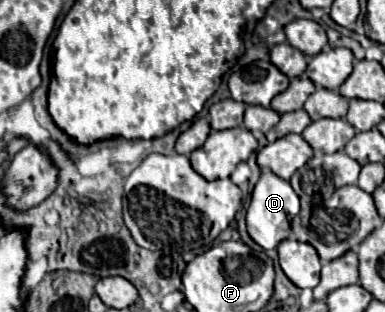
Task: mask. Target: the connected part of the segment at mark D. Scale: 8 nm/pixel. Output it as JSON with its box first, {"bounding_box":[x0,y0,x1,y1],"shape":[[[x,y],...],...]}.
{"bounding_box":[248,170,300,250],"shape":[[[262,170],[262,176],[258,180],[258,184],[254,186],[254,192],[252,192],[252,202],[248,206],[248,234],[250,238],[262,246],[264,250],[270,250],[270,248],[276,248],[282,240],[290,238],[292,236],[292,228],[290,228],[290,220],[296,216],[300,211],[300,198],[298,194],[294,192],[294,188],[278,178],[274,172],[270,170]]]}

